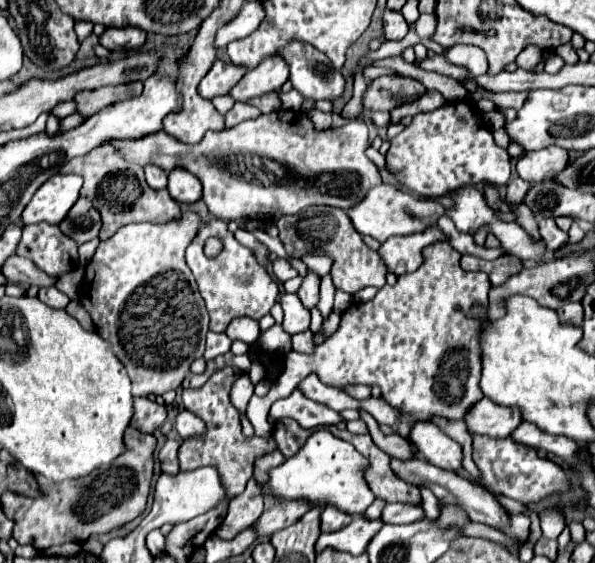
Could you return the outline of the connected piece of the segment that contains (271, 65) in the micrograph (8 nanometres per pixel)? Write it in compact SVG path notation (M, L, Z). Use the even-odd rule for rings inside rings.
M270 55L262 59L262 63L250 69L240 83L230 91L236 101L248 101L250 97L260 97L270 91L278 91L288 81L288 65L282 57Z

